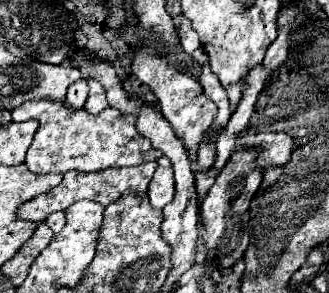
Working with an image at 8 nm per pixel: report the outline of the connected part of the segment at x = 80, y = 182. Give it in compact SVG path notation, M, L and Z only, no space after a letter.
M145 162L141 166L129 166L129 168L105 168L101 172L67 172L63 182L49 190L47 194L41 194L29 202L25 202L17 216L23 218L23 220L33 220L33 222L43 222L49 214L57 212L57 210L65 210L67 206L71 206L73 202L79 202L79 200L93 200L93 202L99 202L103 206L109 206L111 202L117 202L127 190L133 190L137 194L143 194L147 192L147 186L153 178L153 172L157 168L157 162Z

